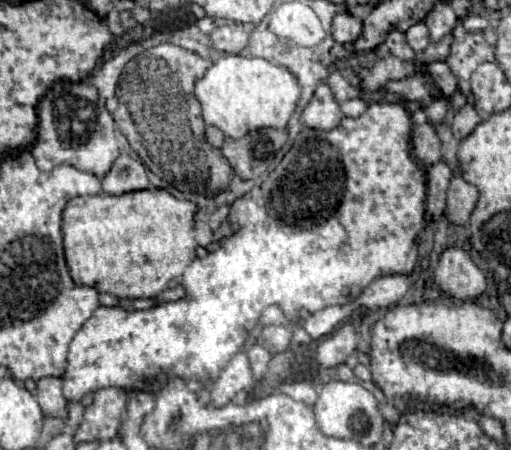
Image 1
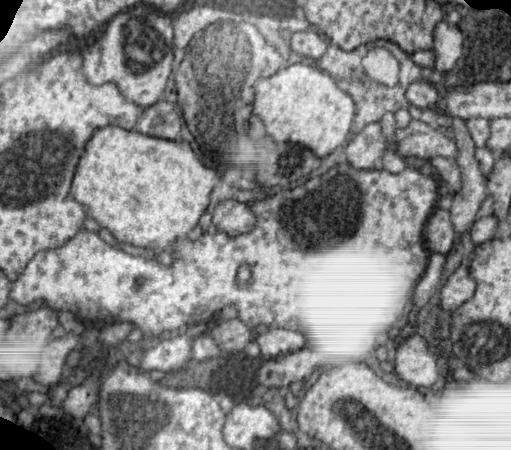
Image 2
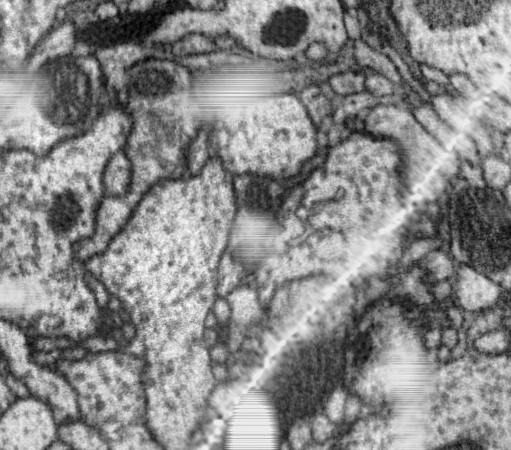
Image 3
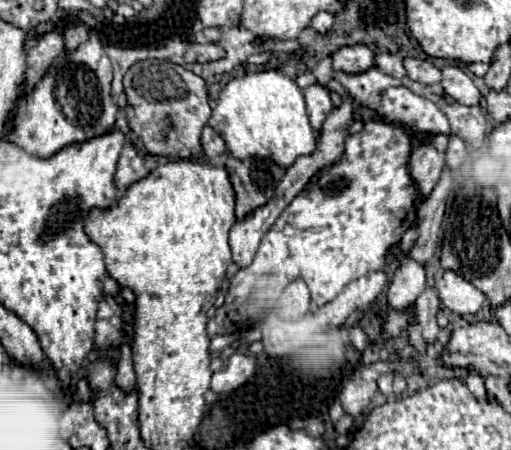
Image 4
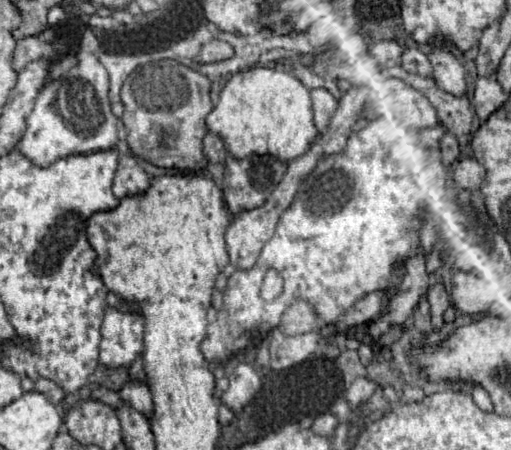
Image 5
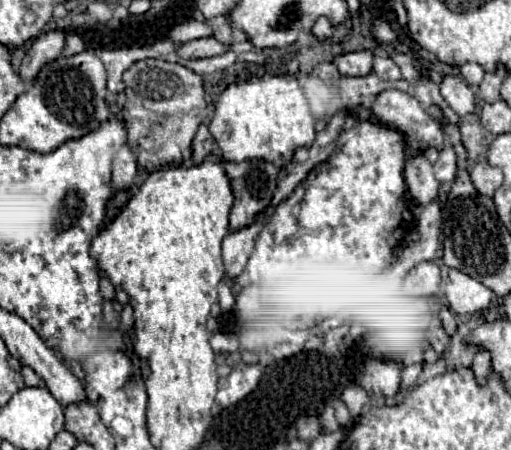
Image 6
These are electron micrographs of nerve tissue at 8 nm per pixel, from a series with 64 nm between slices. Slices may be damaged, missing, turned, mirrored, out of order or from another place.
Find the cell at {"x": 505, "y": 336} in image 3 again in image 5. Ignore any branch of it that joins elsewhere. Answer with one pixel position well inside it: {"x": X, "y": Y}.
{"x": 481, "y": 396}

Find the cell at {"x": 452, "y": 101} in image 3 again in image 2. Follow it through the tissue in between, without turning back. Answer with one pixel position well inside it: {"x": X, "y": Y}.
{"x": 507, "y": 137}

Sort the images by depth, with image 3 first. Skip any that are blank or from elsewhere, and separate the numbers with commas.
3, 6, 4, 5, 2, 1

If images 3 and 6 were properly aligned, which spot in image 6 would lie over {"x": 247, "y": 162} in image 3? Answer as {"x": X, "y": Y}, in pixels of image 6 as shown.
{"x": 248, "y": 153}

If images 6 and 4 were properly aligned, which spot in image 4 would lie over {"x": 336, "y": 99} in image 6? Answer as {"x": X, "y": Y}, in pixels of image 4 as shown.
{"x": 337, "y": 104}

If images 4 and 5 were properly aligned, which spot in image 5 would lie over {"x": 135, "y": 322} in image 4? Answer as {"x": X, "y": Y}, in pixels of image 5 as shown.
{"x": 140, "y": 332}

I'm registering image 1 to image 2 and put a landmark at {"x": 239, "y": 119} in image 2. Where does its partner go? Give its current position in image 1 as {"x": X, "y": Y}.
{"x": 195, "y": 137}

